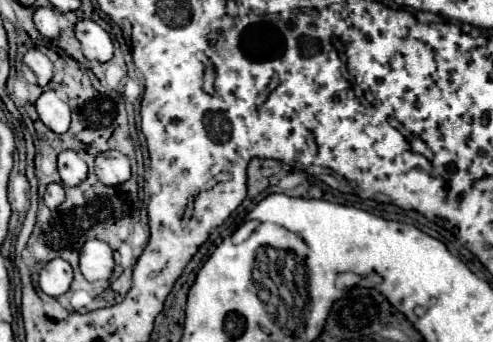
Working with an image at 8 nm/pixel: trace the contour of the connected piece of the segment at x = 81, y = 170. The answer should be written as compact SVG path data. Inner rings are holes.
M63 150L57 158L57 164L65 186L77 186L87 176L87 164L73 150Z

